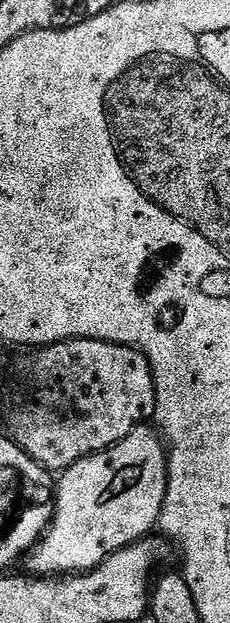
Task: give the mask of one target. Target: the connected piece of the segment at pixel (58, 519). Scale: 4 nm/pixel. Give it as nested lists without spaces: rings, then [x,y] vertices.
[[[141,423],[130,431],[130,435],[126,435],[126,439],[122,439],[116,445],[111,445],[108,449],[104,449],[101,453],[92,453],[88,457],[84,457],[81,461],[75,463],[59,474],[58,480],[54,485],[54,512],[52,514],[52,523],[48,530],[44,532],[44,536],[40,538],[38,544],[32,548],[31,553],[27,554],[28,561],[27,572],[32,575],[71,575],[73,573],[88,573],[92,569],[96,569],[101,563],[108,558],[111,553],[119,549],[125,549],[127,545],[132,545],[136,541],[140,541],[143,537],[149,536],[160,524],[160,512],[162,511],[162,503],[166,499],[166,487],[168,486],[168,455],[166,452],[165,442],[162,440],[161,434],[155,428],[147,429],[147,424]]]

